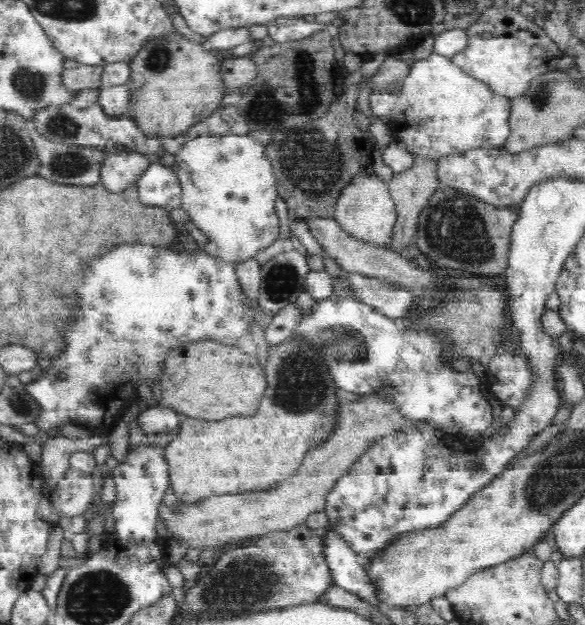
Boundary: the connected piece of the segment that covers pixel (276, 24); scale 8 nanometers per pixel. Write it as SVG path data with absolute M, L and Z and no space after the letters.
M278 17L266 23L269 37L277 43L301 40L325 29L325 24L306 21L301 17Z

